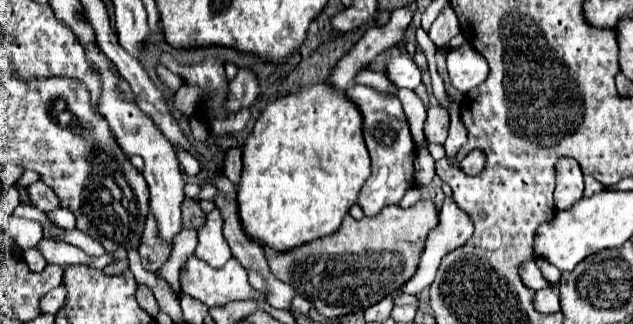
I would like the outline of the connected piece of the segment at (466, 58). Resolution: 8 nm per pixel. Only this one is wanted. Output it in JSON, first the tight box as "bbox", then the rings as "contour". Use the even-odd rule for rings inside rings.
{"bbox":[447,43,489,95],"contour":[[[465,43],[465,47],[461,47],[459,51],[451,51],[447,55],[447,71],[451,85],[463,95],[483,83],[489,75],[487,61],[469,43]]]}

